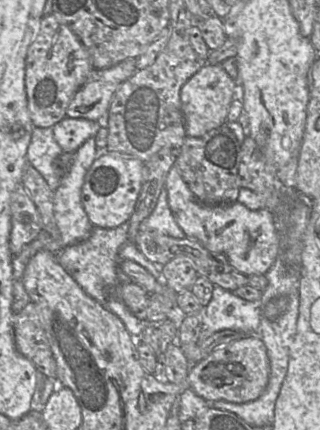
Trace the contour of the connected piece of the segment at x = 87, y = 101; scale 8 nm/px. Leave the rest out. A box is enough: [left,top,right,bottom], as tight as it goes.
[67,58,136,120]

